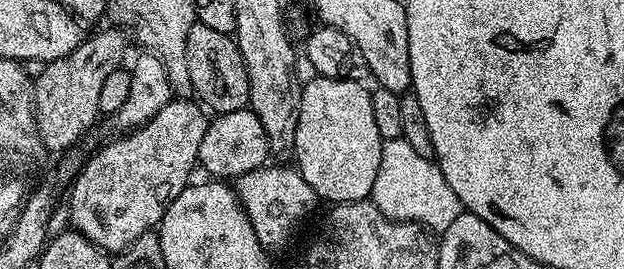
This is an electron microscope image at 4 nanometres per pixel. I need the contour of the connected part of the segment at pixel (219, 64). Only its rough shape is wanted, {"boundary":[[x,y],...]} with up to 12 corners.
{"boundary":[[196,21],[185,57],[191,92],[223,115],[249,104],[233,36]]}

